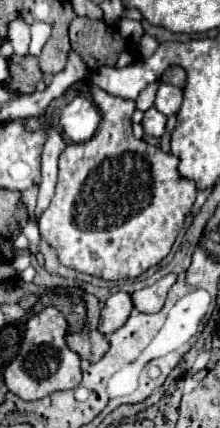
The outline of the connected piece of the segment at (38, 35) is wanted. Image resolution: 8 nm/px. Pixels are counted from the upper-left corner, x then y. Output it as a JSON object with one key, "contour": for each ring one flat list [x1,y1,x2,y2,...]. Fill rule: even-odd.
{"contour":[[33,23,31,25,31,45,29,45,29,53,31,55,39,55,45,41,51,35,51,27,47,23]]}

